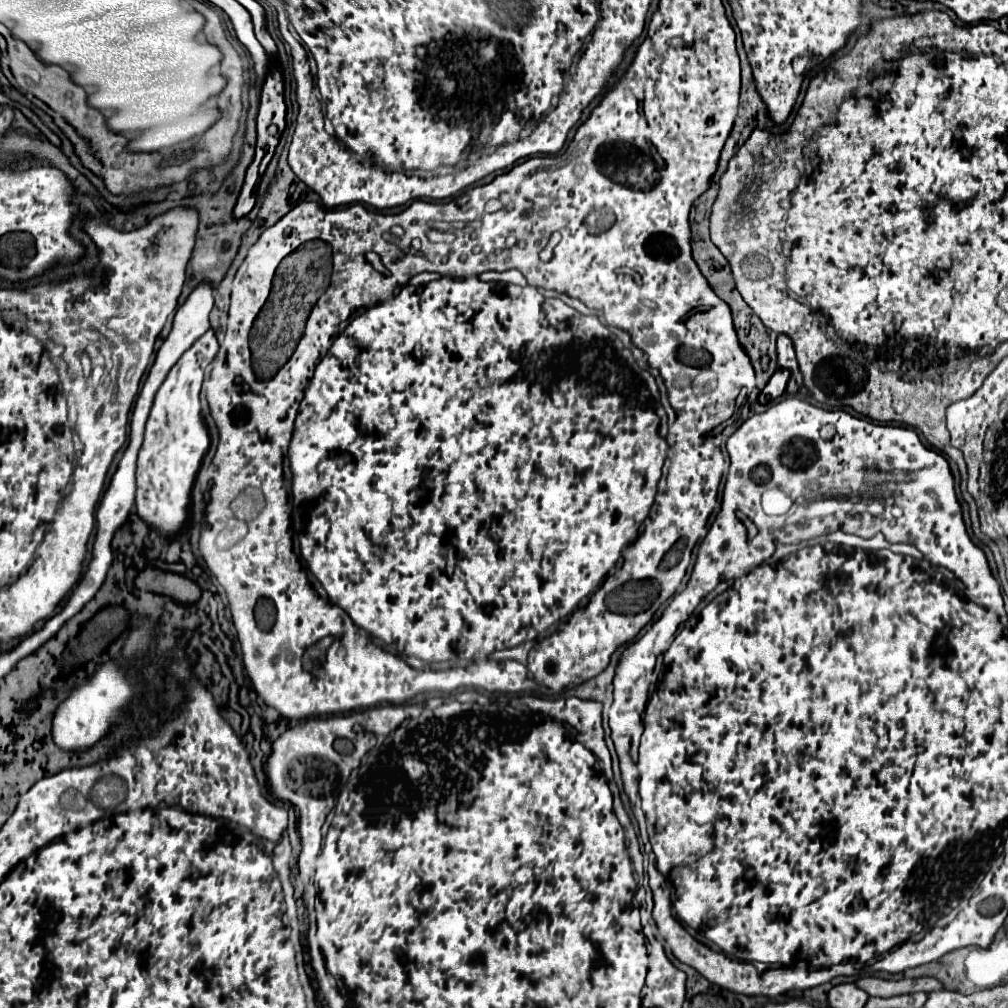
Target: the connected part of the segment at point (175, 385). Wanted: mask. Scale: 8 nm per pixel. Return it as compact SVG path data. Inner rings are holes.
M209 329L183 353L179 363L171 367L167 379L155 395L153 409L147 421L145 441L136 464L135 503L137 515L143 517L143 521L147 521L151 527L157 527L163 535L179 531L179 527L185 523L191 485L209 447L209 435L201 419L199 391L205 369L215 359L217 351L217 337L213 329Z

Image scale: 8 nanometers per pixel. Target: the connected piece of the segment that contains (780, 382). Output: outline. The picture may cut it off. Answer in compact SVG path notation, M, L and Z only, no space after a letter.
M787 369L775 371L775 375L765 385L765 389L759 393L759 401L769 401L769 399L781 397L783 391L785 391L785 387L787 387L787 381L789 381L789 371Z

